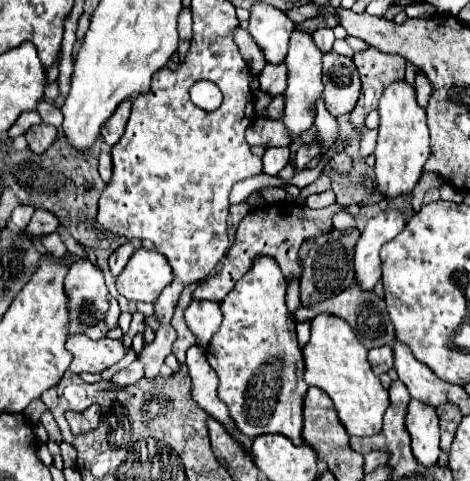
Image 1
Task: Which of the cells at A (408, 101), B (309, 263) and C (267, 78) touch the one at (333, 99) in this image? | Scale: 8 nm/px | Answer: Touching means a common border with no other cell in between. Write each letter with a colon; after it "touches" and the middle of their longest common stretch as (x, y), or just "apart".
A: apart
B: apart
C: apart

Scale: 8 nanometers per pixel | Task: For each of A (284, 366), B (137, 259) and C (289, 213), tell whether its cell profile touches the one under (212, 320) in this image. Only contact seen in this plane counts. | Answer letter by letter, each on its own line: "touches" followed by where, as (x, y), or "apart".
A: touches (219, 325)
B: apart
C: touches (207, 299)

